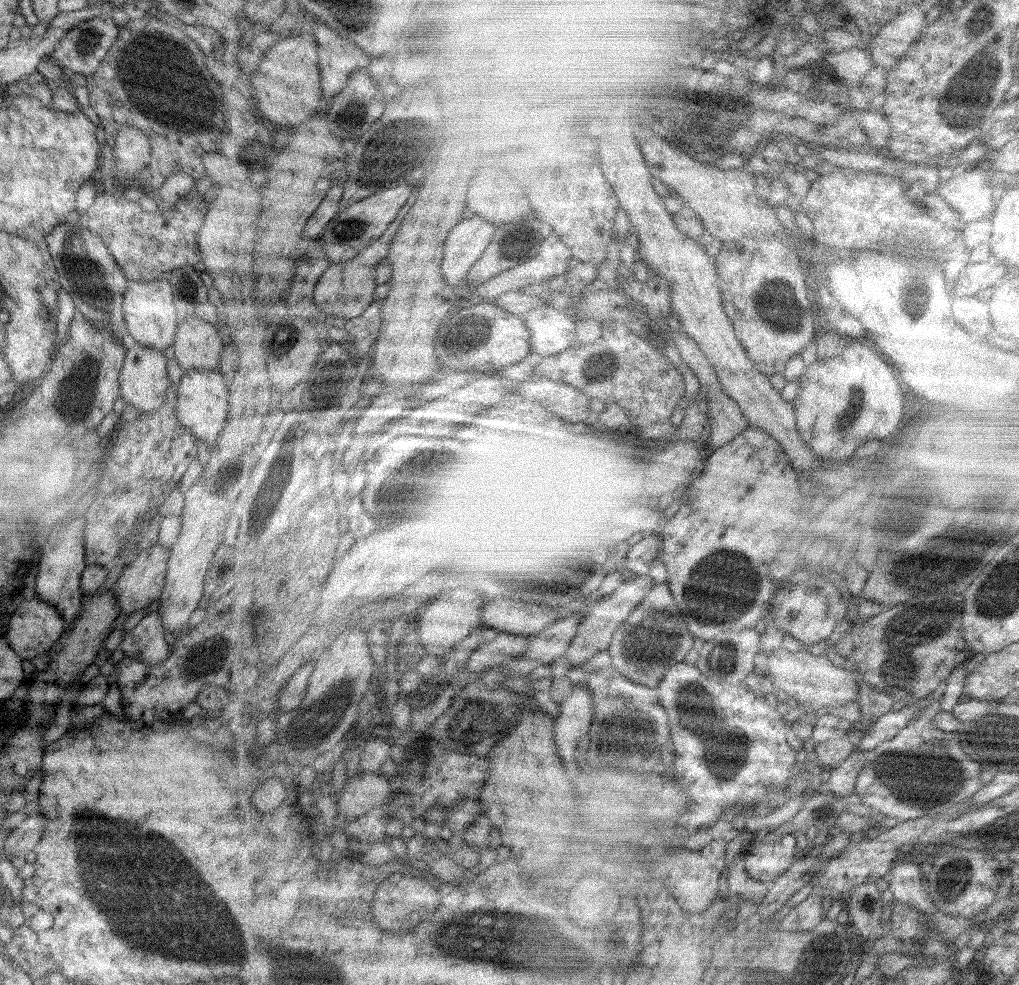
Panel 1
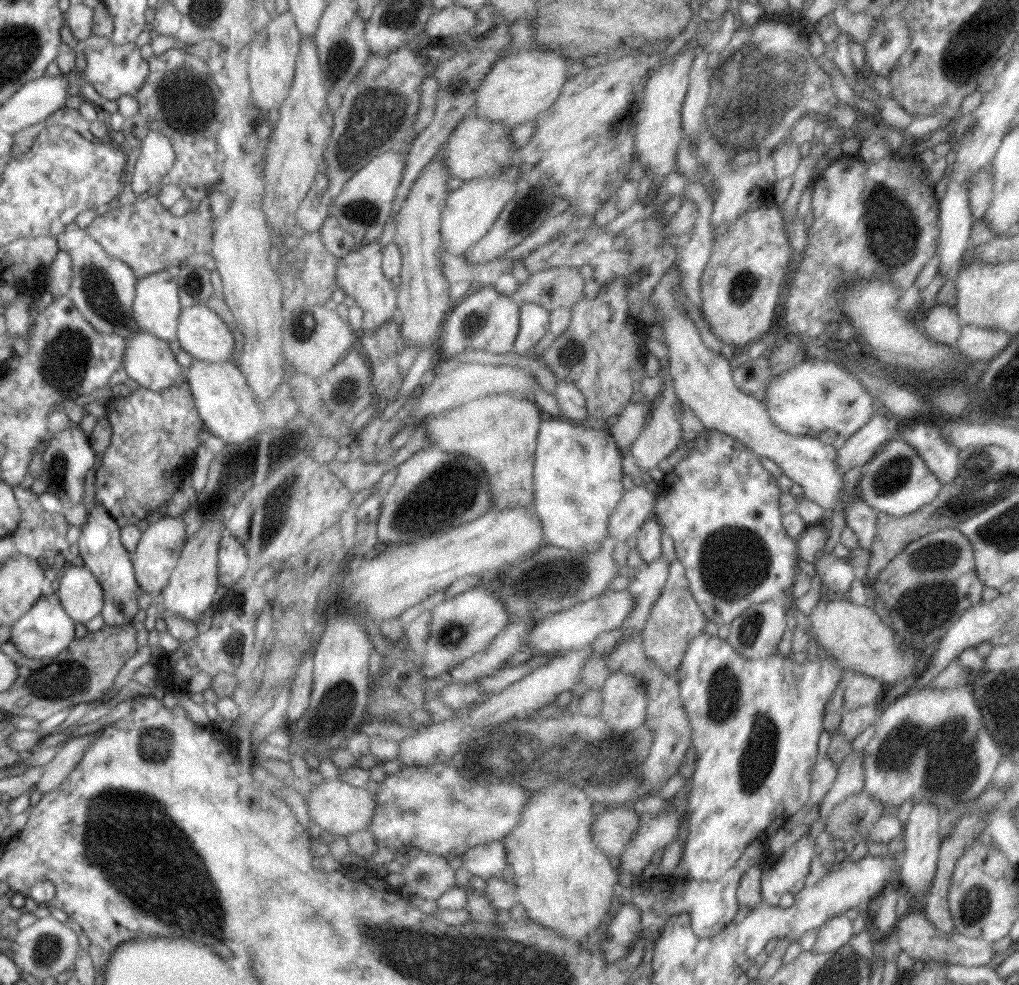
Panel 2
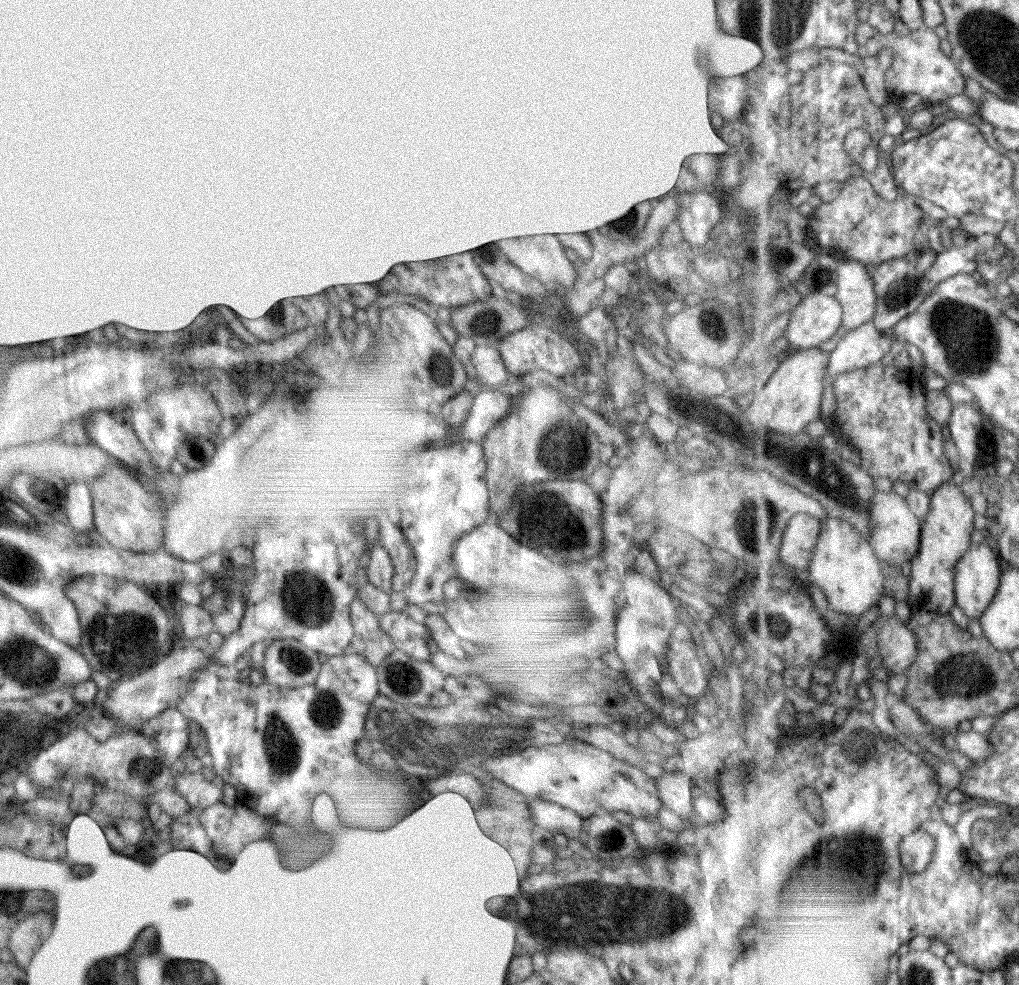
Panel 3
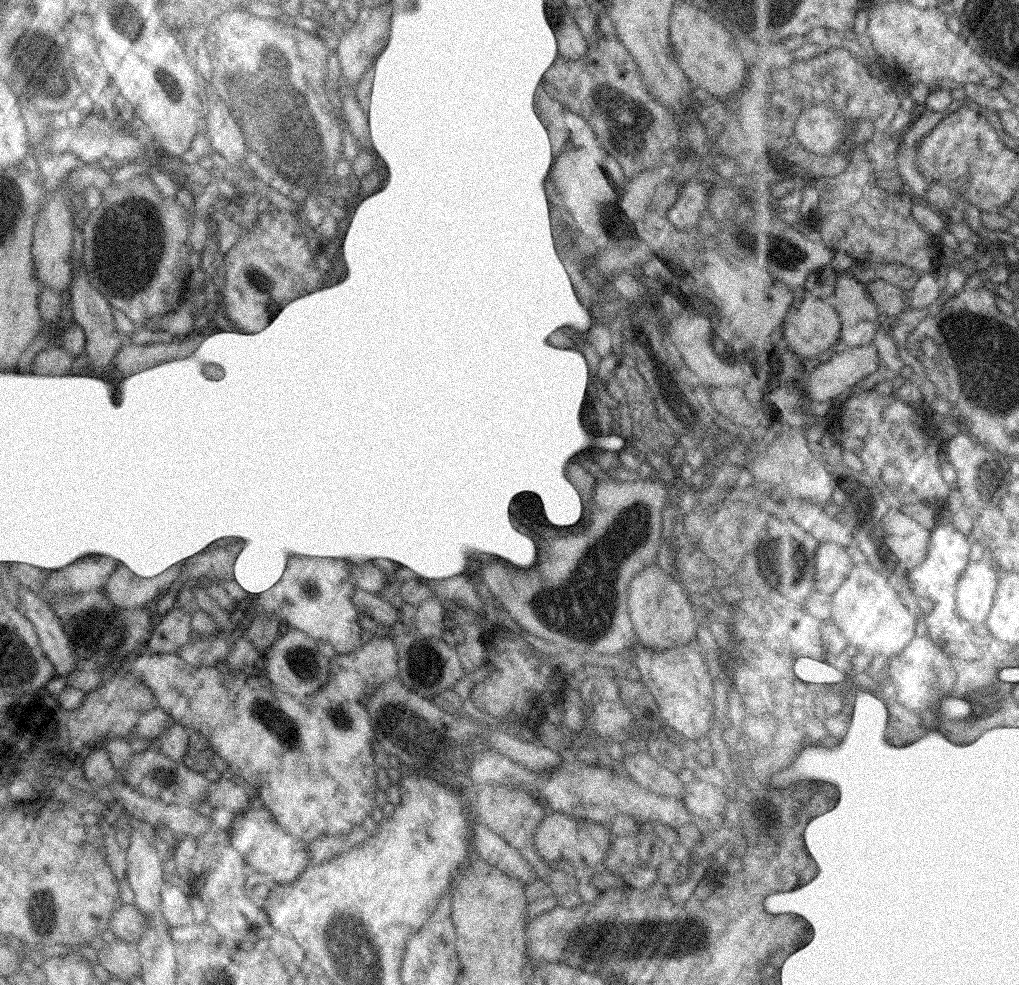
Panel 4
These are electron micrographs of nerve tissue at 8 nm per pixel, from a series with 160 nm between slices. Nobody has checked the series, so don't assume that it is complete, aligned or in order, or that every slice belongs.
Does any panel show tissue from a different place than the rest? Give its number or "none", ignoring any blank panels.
none

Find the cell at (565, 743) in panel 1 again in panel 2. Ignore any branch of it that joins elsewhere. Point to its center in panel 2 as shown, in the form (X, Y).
(625, 698)

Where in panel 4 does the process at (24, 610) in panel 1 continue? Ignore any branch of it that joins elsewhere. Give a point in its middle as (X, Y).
(978, 588)

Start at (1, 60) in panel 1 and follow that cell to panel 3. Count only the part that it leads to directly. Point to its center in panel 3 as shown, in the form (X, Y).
(1005, 116)

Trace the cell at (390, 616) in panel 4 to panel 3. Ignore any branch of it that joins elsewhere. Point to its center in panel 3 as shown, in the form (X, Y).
(398, 627)

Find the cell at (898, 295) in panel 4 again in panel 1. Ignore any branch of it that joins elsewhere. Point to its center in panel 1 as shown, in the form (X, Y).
(85, 269)

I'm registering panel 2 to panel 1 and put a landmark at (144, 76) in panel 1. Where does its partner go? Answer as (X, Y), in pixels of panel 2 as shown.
(168, 94)

